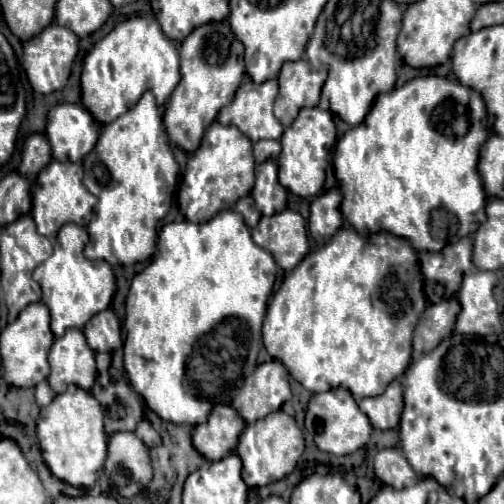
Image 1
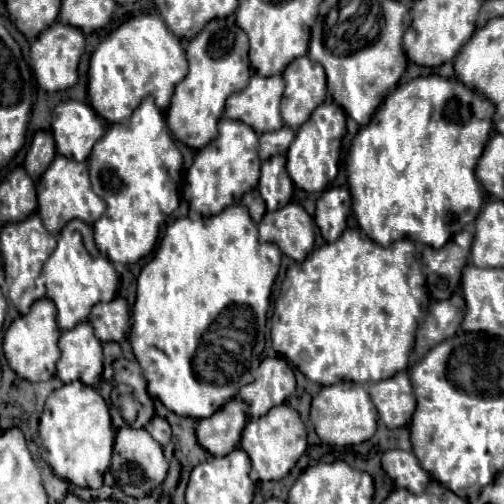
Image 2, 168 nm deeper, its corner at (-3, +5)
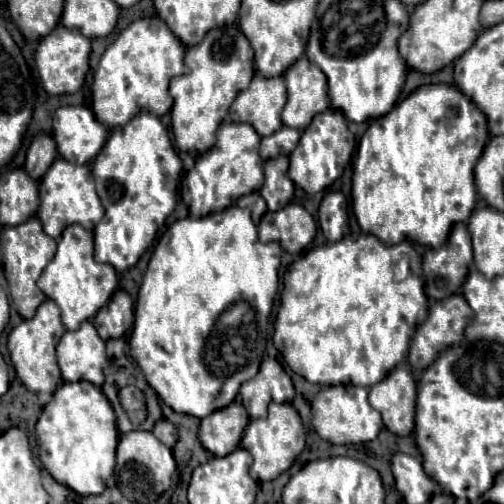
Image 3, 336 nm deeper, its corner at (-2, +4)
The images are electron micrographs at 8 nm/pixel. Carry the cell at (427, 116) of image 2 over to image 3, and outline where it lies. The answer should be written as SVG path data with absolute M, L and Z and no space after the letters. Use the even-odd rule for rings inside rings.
M422 85L412 91L388 115L374 119L360 139L352 174L352 208L360 227L388 245L414 241L440 247L452 225L468 221L474 211L474 165L486 145L486 139L486 117L480 111L476 115L474 103L456 85Z

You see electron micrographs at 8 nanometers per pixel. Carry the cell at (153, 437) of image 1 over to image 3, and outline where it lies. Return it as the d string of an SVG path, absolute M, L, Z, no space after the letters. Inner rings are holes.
M160 419L160 421L154 425L152 433L154 433L154 435L156 435L156 437L166 445L166 447L174 447L176 441L178 441L176 427L174 427L168 419Z

